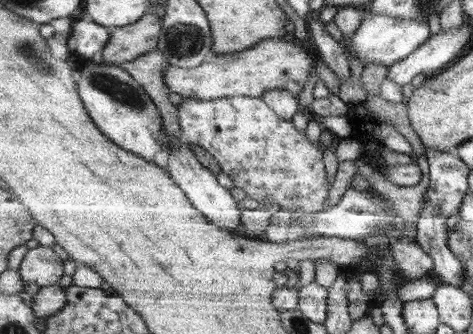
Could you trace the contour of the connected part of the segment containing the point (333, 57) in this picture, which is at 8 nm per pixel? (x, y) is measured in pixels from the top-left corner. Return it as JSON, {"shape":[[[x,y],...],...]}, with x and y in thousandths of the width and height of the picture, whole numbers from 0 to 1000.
{"shape":[[[677,54],[660,57],[653,72],[660,123],[664,123],[662,132],[679,177],[719,243],[740,237],[744,231],[744,207],[740,207],[740,183],[736,183],[736,159],[727,132],[687,90],[687,69]]]}

